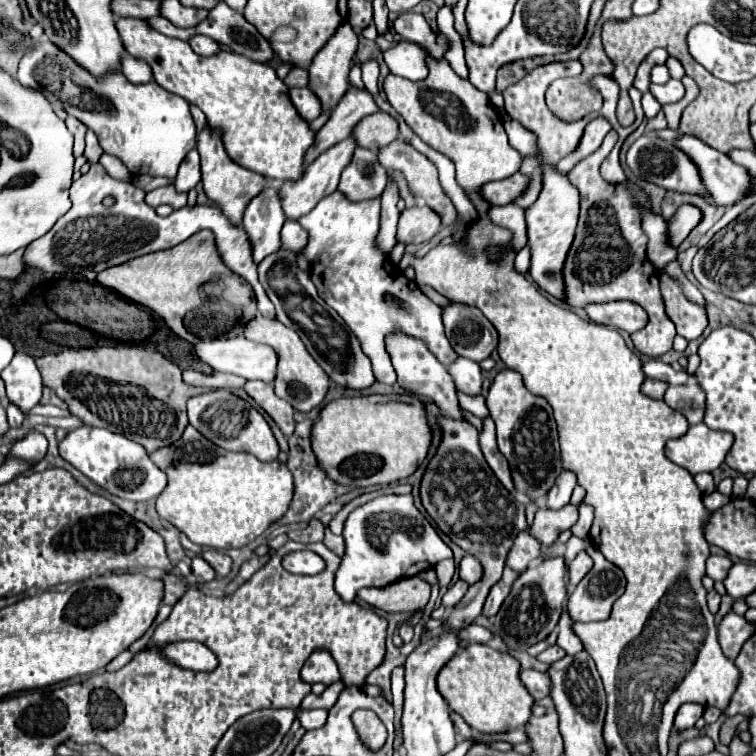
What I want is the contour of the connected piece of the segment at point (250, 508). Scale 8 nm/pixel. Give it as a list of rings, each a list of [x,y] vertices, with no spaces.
[[[192,426],[184,430],[184,436],[176,444],[172,444],[172,448],[162,448],[160,452],[154,452],[150,456],[168,474],[168,486],[156,502],[158,514],[200,546],[230,550],[250,544],[272,522],[280,520],[286,514],[294,496],[294,480],[292,472],[286,466],[284,454],[272,462],[262,462],[248,452],[230,452],[212,444]]]

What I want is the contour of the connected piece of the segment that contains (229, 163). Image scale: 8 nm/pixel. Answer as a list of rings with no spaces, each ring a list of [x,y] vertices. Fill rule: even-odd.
[[[208,124],[198,132],[198,144],[196,150],[200,152],[202,158],[202,184],[204,184],[204,192],[206,196],[220,206],[220,210],[236,224],[240,226],[240,216],[244,214],[244,208],[248,206],[248,200],[252,200],[252,196],[256,196],[258,192],[262,192],[264,188],[264,178],[256,172],[248,172],[248,168],[240,168],[240,164],[236,164],[222,142],[222,132],[216,128],[210,128]]]

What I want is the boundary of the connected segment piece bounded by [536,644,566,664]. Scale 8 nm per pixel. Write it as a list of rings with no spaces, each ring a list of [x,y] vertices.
[[[554,644],[554,646],[550,646],[548,650],[544,650],[542,654],[538,654],[536,658],[538,658],[540,662],[548,662],[548,664],[552,664],[552,662],[556,662],[556,660],[560,660],[560,658],[562,658],[564,654],[566,654],[566,652],[564,652],[562,648],[558,648],[558,646]]]

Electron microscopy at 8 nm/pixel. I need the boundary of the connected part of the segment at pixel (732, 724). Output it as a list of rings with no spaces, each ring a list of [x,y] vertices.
[[[732,716],[732,718],[728,718],[728,720],[722,724],[722,728],[720,728],[720,740],[722,740],[724,744],[730,744],[730,740],[734,738],[736,726],[738,726],[742,720],[744,720],[744,716]]]

